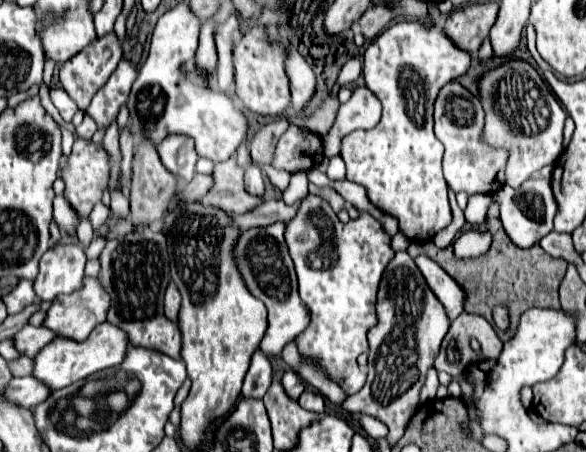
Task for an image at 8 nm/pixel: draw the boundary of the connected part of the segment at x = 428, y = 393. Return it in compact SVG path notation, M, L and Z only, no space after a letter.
M430 368L428 374L426 374L426 382L420 390L420 402L426 404L426 402L432 402L436 400L436 390L438 390L440 382L438 382L438 370L436 368Z

